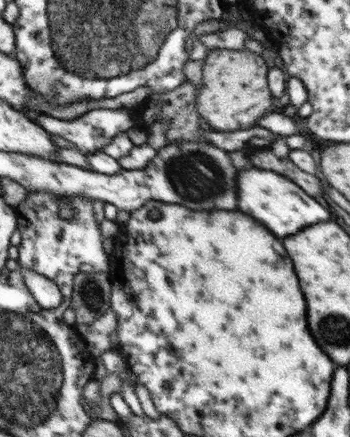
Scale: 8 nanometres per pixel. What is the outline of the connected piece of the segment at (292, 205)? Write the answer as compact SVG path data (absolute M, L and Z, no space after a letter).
M249 169L249 171L239 173L237 203L243 213L261 221L277 237L295 235L309 225L329 219L329 211L323 209L313 197L309 197L299 185L295 185L293 181L287 181L287 177L281 177L267 169Z

